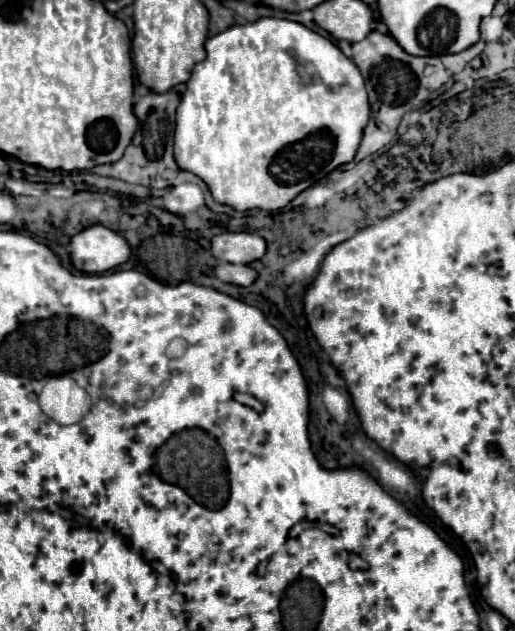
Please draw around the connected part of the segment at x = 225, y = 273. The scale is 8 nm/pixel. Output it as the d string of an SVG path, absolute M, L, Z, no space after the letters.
M218 264L214 268L214 272L216 272L218 280L238 284L238 286L250 286L258 278L258 272L254 268L236 266L236 264Z

